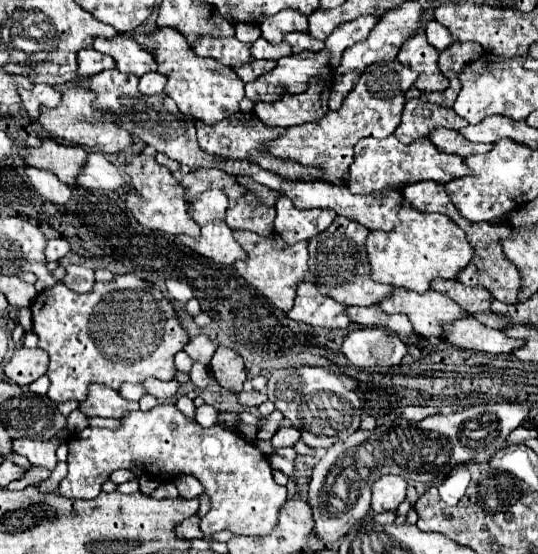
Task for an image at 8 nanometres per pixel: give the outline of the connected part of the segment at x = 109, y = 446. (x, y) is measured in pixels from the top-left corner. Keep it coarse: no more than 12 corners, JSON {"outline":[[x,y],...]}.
{"outline":[[175,405],[71,435],[57,493],[93,499],[117,469],[193,475],[205,537],[267,535],[287,489],[237,429]]}

